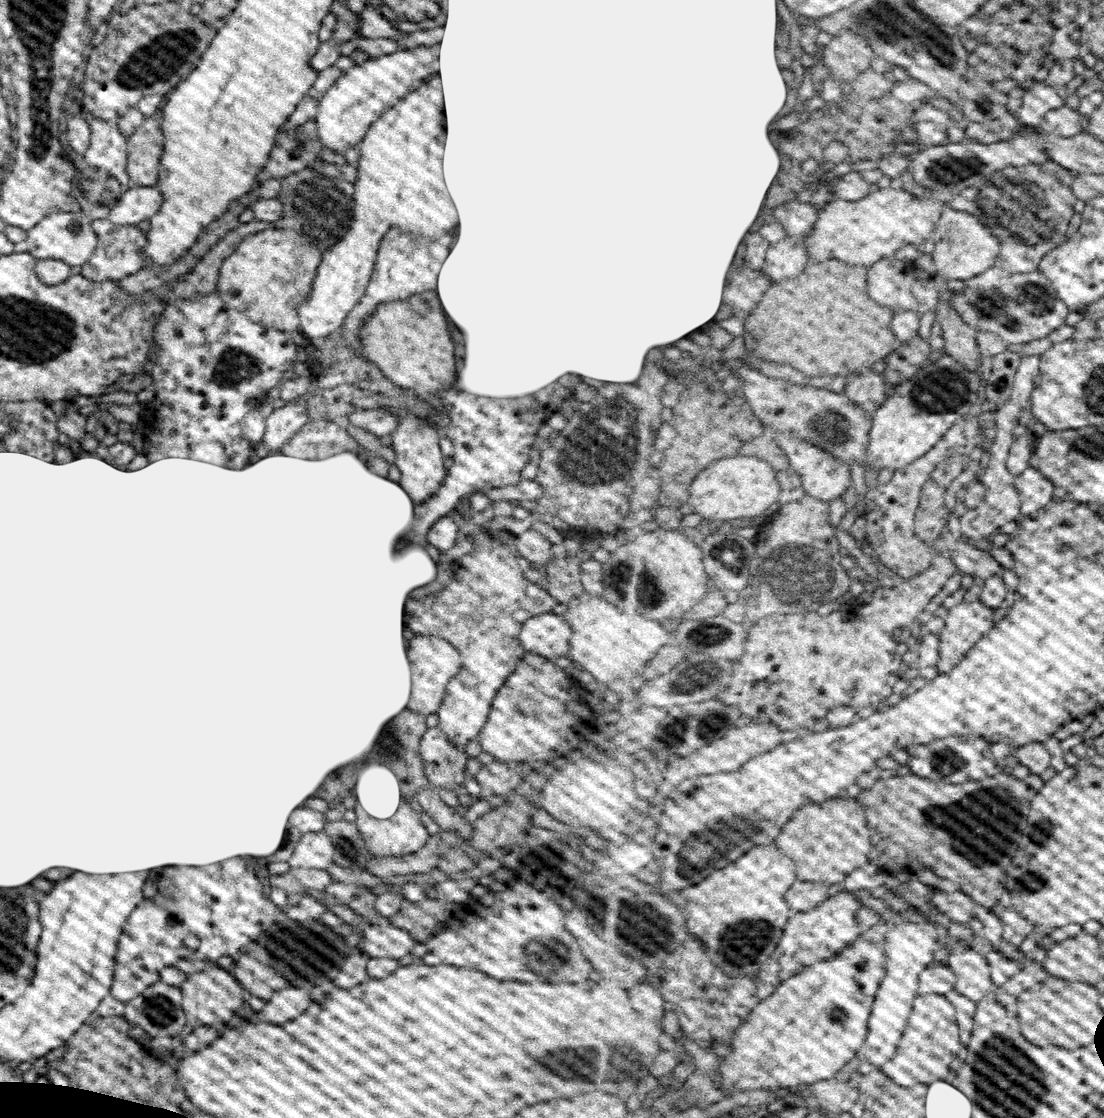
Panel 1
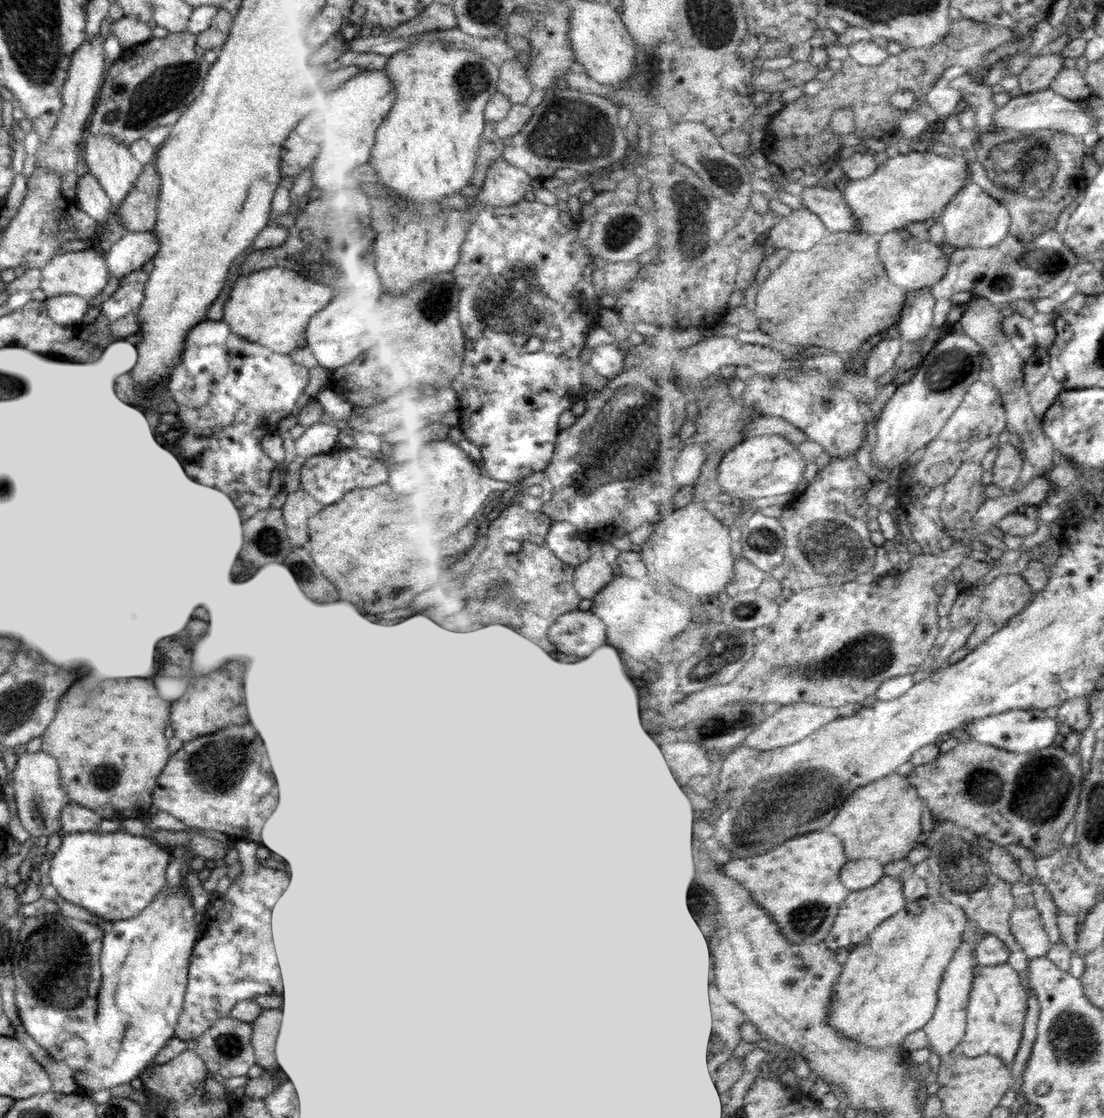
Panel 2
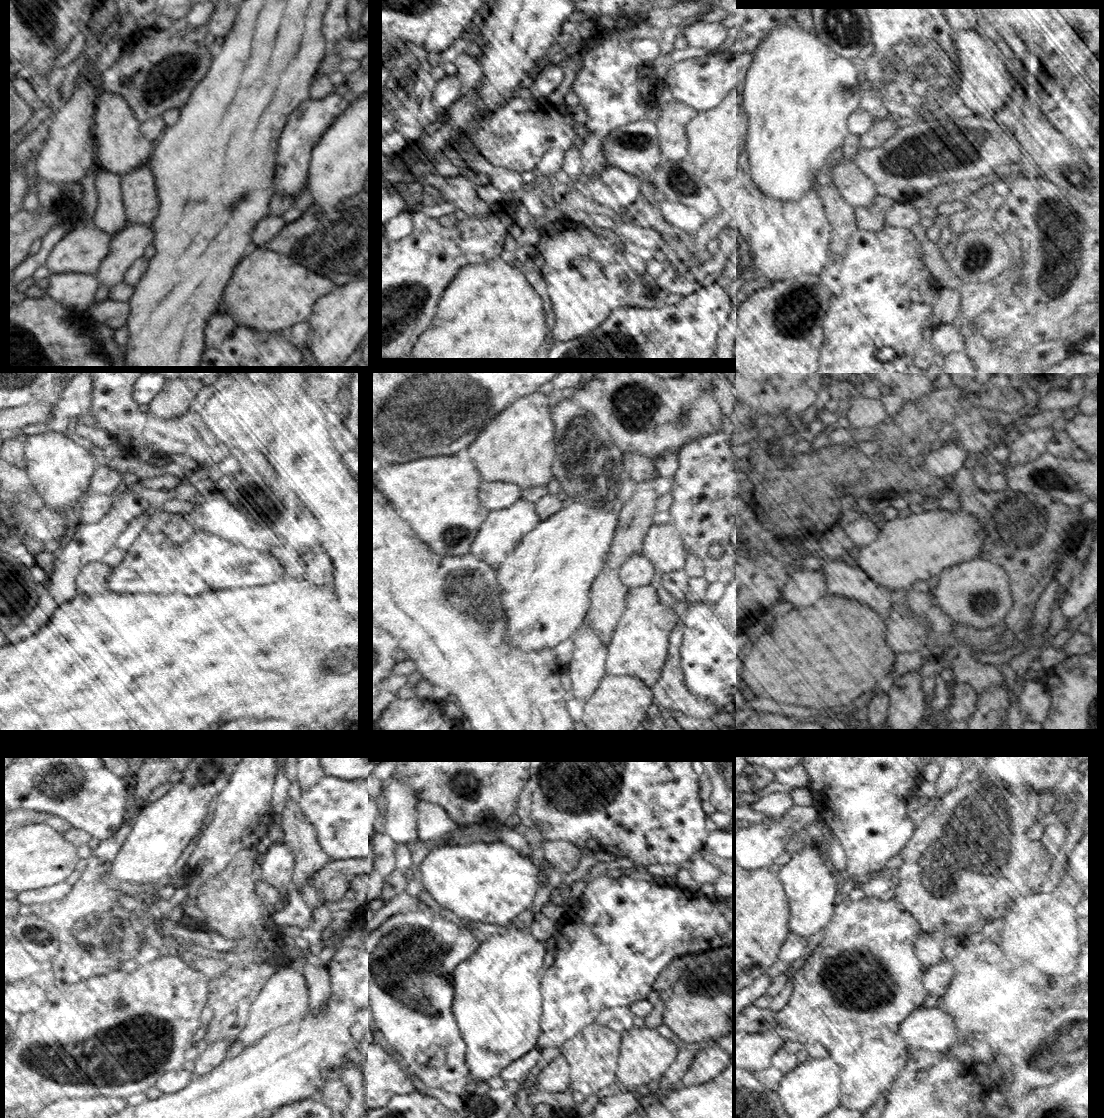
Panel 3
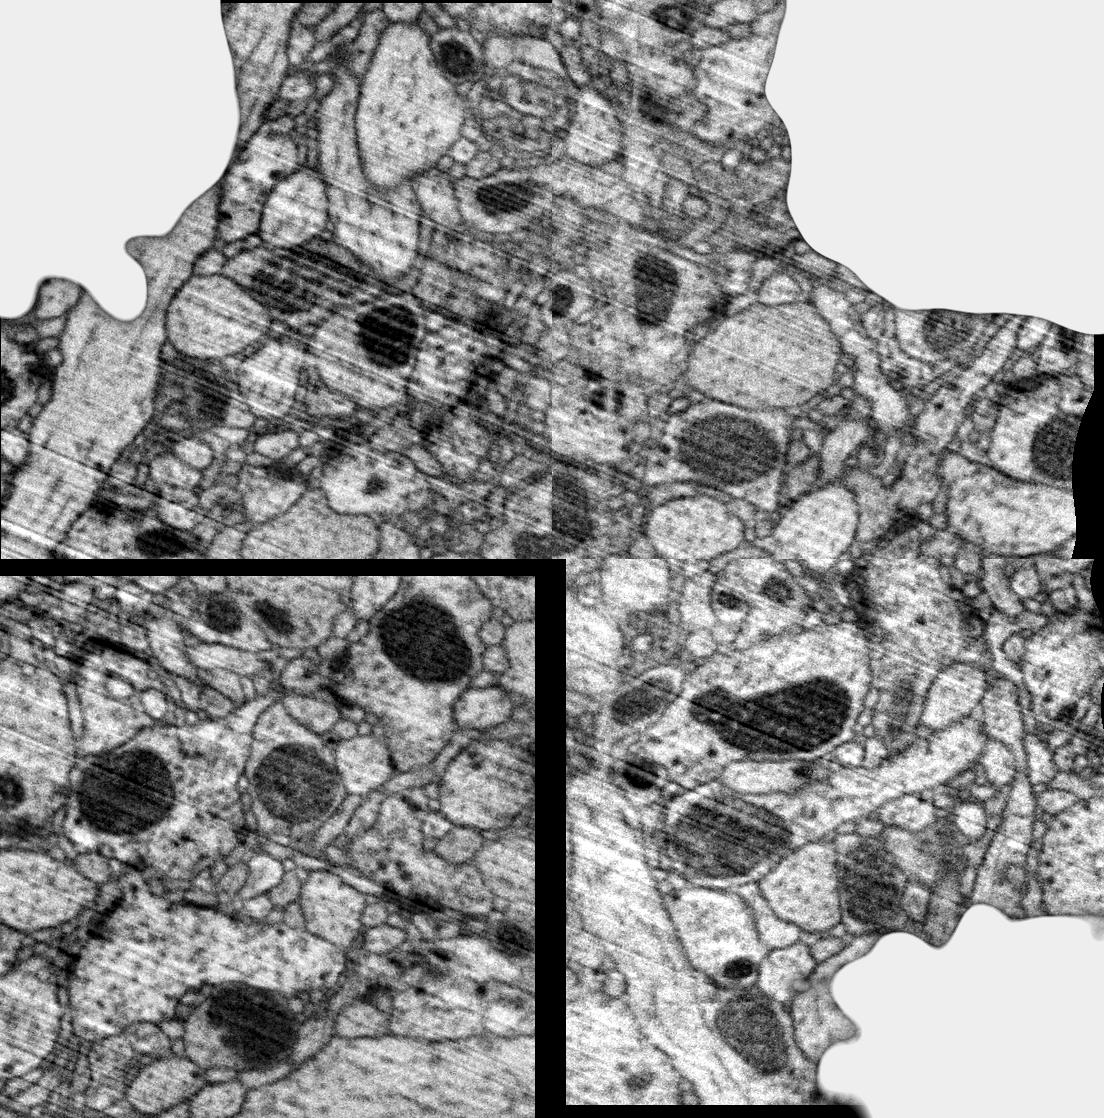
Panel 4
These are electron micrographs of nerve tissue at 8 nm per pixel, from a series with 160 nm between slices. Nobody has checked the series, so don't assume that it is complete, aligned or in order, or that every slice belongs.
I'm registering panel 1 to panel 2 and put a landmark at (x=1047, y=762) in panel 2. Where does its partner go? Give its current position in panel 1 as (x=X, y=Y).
(x=1001, y=799)

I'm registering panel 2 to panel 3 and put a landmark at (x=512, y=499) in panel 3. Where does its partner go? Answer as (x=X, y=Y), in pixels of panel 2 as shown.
(x=873, y=879)

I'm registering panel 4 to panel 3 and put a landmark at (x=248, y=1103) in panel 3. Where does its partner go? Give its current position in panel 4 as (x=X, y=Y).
(x=915, y=778)

